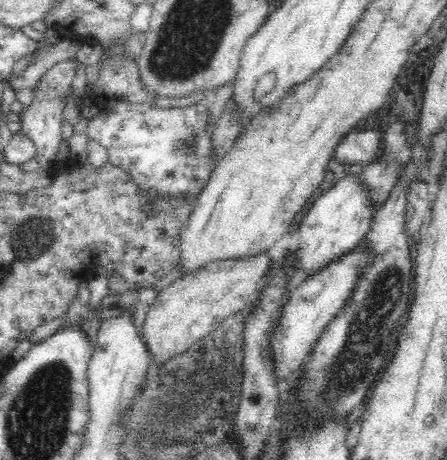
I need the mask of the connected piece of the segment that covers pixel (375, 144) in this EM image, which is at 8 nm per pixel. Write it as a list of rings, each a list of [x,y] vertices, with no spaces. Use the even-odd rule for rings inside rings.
[[[351,130],[339,138],[333,158],[337,163],[347,164],[365,164],[369,160],[375,160],[375,156],[383,152],[381,136],[383,136],[383,131]]]

